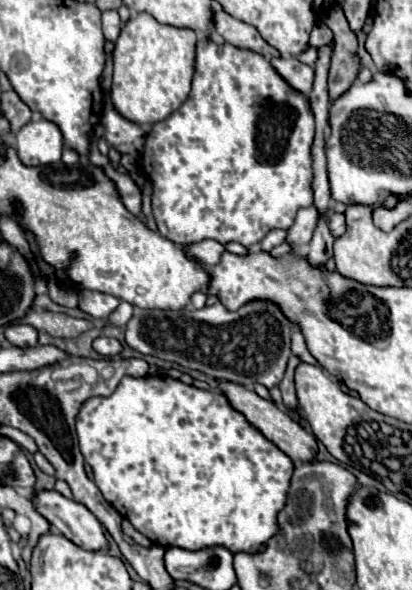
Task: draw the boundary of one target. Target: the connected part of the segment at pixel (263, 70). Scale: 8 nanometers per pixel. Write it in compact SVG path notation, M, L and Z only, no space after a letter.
M211 36L201 38L197 42L197 54L195 54L195 74L193 74L193 84L191 84L191 92L189 98L181 104L179 110L175 110L167 120L153 124L151 132L147 134L147 144L145 144L145 154L143 154L143 170L149 176L151 184L153 184L153 218L157 222L159 232L173 240L175 244L187 246L187 244L195 244L201 240L217 240L221 244L227 242L239 242L247 248L259 244L263 240L263 236L273 230L273 228L283 228L287 230L289 224L293 224L295 214L299 208L313 204L313 158L311 158L311 146L313 146L313 138L315 138L315 120L313 120L313 112L309 106L309 98L301 92L297 92L295 88L291 88L279 74L277 70L271 66L271 62L267 58L263 58L261 54L253 52L253 50L245 50L245 48L237 48L233 44L219 44L215 42Z

